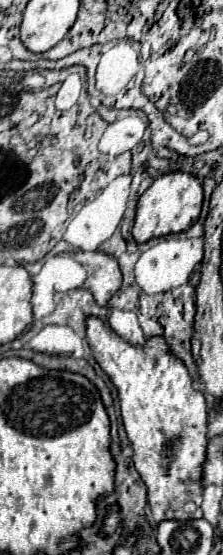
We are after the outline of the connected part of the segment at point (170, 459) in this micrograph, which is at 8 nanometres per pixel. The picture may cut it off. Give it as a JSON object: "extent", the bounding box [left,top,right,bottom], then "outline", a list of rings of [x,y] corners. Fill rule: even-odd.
{"extent":[87,316,207,526],"outline":[[[87,316],[87,342],[91,346],[91,354],[101,366],[101,370],[109,376],[119,392],[121,418],[129,442],[133,446],[133,464],[147,484],[147,500],[151,508],[151,526],[157,526],[163,520],[189,520],[201,518],[201,466],[205,462],[207,450],[207,404],[203,392],[193,388],[193,378],[189,376],[187,366],[181,358],[171,354],[171,346],[163,336],[149,336],[143,346],[133,346],[123,340],[105,320],[97,316]],[[187,500],[195,502],[195,512],[185,512],[183,506]]]}

